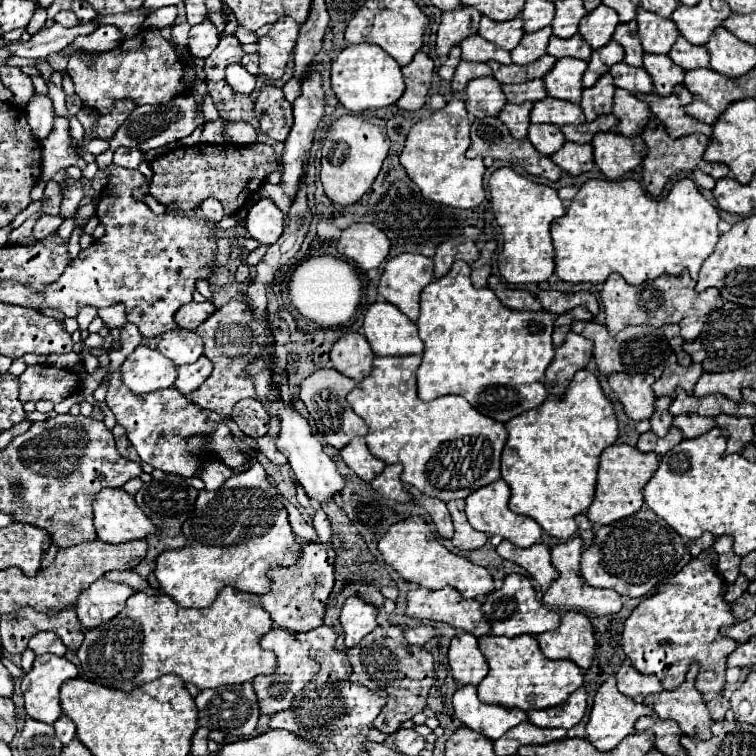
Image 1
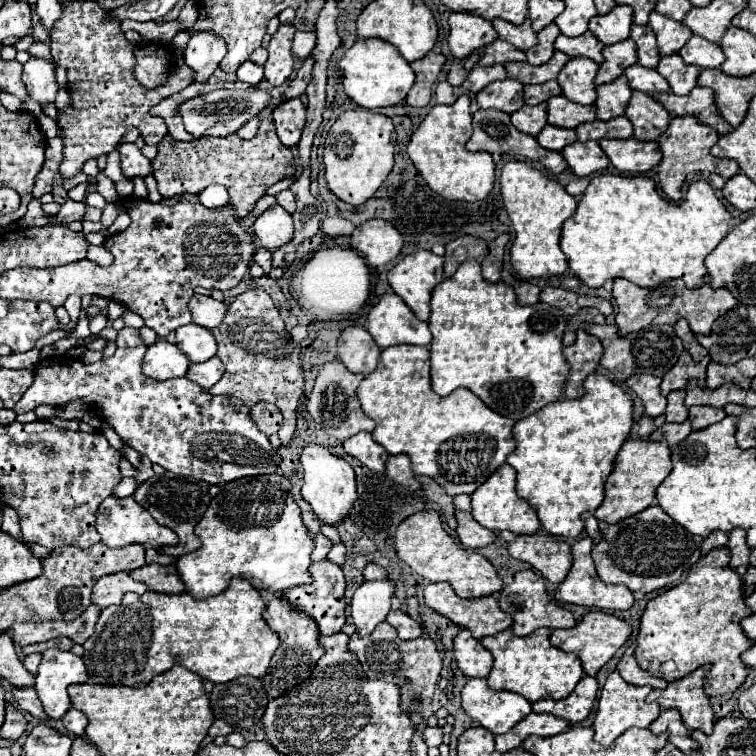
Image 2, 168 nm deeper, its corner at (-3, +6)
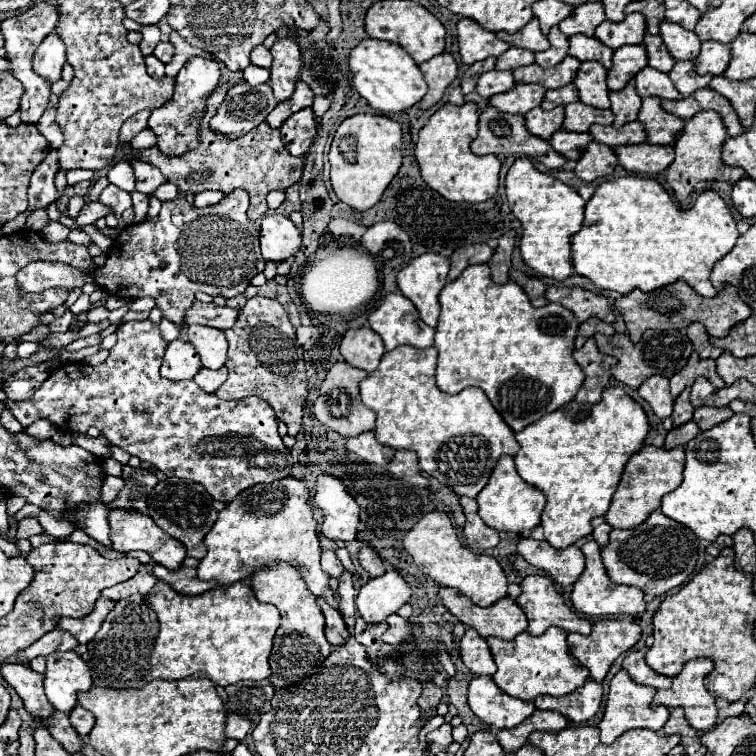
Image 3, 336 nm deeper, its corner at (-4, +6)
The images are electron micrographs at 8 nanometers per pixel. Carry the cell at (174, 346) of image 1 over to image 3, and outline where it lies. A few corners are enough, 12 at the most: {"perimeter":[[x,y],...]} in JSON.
{"perimeter":[[188,326],[188,342],[204,368],[226,364],[228,342],[222,330]]}

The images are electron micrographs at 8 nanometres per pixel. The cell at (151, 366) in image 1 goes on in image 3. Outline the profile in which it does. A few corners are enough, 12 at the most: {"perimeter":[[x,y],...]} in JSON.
{"perimeter":[[186,340],[166,348],[160,374],[168,380],[194,378],[202,368]]}

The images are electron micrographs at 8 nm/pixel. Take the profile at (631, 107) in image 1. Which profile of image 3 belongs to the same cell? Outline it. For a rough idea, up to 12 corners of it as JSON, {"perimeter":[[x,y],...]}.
{"perimeter":[[644,98],[638,120],[648,142],[674,144],[684,120]]}

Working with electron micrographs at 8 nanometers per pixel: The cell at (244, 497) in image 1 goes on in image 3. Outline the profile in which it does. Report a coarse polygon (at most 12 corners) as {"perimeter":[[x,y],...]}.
{"perimeter":[[288,476],[218,514],[196,568],[230,586],[288,562],[338,608],[310,492]]}

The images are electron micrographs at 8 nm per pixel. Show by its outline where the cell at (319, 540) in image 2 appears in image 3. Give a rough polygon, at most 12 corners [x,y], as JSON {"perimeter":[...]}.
{"perimeter":[[334,550],[322,552],[322,570],[340,578],[344,572]]}

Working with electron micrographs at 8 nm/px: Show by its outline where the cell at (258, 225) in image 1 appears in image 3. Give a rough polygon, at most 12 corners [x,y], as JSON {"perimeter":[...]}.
{"perimeter":[[284,214],[262,220],[266,262],[284,262],[302,248],[302,234]]}

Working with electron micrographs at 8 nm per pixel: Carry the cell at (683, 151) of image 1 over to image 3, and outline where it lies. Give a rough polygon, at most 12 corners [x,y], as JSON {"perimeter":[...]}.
{"perimeter":[[698,112],[674,144],[666,180],[680,206],[698,182],[736,184],[742,168],[722,162],[720,114]]}

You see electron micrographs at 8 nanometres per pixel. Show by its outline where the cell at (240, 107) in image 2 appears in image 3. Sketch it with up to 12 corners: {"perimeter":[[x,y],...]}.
{"perimeter":[[270,84],[228,90],[210,120],[214,132],[240,138],[278,102]]}

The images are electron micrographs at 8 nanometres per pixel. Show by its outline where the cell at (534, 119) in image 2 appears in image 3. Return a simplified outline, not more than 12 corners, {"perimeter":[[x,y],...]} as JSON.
{"perimeter":[[564,106],[534,108],[526,128],[534,136],[550,140],[562,128]]}

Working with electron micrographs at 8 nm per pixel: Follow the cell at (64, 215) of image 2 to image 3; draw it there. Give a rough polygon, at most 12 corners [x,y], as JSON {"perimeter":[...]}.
{"perimeter":[[88,202],[78,224],[94,224],[98,218],[114,212],[102,202]]}

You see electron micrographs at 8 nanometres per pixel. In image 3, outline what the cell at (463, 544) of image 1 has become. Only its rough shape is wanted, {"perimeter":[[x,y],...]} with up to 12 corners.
{"perimeter":[[460,498],[466,544],[494,548],[500,534],[482,522],[476,500]]}

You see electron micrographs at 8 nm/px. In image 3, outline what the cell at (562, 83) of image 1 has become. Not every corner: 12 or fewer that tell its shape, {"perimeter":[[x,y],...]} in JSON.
{"perimeter":[[582,62],[574,86],[580,102],[610,108],[608,70]]}

